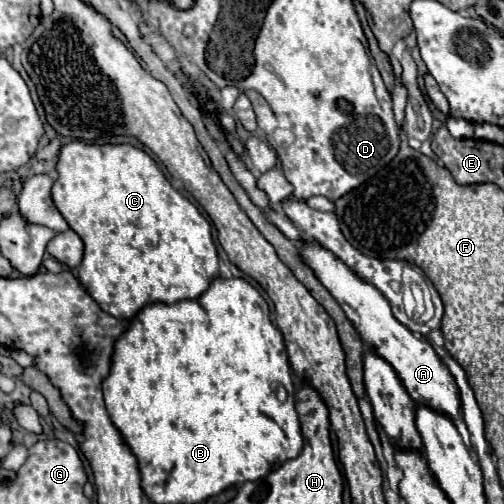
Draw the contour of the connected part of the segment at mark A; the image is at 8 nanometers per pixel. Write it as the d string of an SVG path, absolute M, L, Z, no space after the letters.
M315 242L301 244L301 256L305 262L313 268L321 284L333 294L333 298L341 304L347 318L355 324L357 332L361 334L361 340L373 348L379 356L383 356L399 374L405 390L417 404L427 404L433 410L439 410L451 418L455 418L461 412L461 400L457 392L457 384L453 376L449 374L447 366L441 362L441 358L435 354L433 346L417 338L407 326L403 326L393 314L391 306L385 300L385 296L371 284L363 282L349 266L345 266L337 256L333 256L329 250L321 248Z

